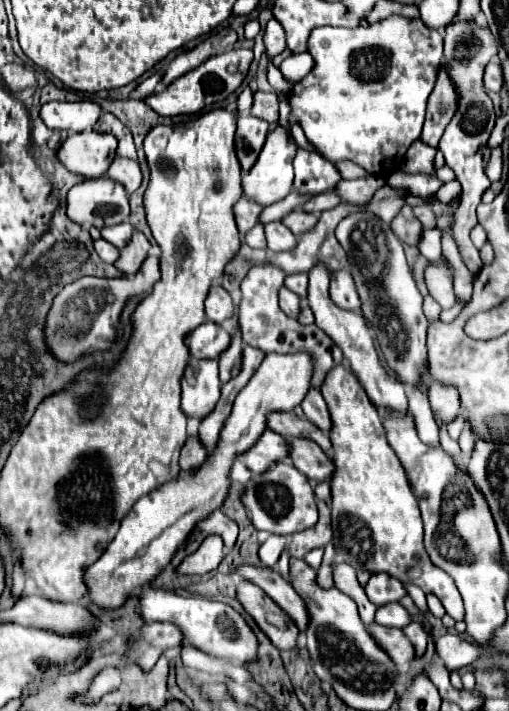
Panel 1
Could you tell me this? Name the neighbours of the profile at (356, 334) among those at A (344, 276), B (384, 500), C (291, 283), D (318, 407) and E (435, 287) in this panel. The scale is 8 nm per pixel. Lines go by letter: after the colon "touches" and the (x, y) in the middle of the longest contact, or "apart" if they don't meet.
A: touches (333, 300)
B: touches (366, 392)
C: touches (306, 287)
D: apart
E: apart

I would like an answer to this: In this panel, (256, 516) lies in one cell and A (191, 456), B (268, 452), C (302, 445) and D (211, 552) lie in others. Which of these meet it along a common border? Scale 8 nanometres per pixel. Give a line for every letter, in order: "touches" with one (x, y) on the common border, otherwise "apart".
A: apart
B: touches (271, 466)
C: touches (299, 470)
D: apart

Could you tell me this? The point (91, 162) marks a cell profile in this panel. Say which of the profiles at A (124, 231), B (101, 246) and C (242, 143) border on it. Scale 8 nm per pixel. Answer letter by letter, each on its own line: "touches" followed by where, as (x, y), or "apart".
A: apart
B: apart
C: apart

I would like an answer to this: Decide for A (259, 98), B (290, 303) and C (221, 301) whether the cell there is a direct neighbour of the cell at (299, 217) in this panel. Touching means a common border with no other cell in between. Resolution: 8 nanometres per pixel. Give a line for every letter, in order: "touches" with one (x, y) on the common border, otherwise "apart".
A: apart
B: apart
C: apart

